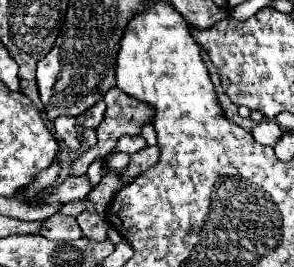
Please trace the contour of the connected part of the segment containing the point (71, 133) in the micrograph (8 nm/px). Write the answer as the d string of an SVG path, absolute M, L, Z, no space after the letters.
M58 116L58 120L54 120L54 130L56 130L58 138L64 140L70 150L80 148L80 136L78 136L78 130L76 130L76 118Z

